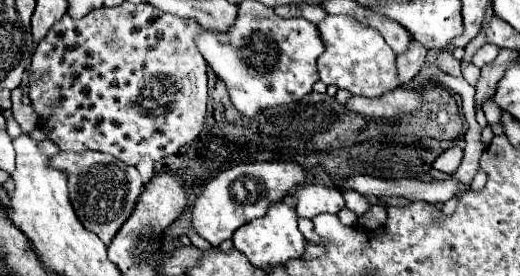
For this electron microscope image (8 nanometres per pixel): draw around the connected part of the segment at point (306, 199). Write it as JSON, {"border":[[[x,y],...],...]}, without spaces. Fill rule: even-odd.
{"border":[[[319,182],[297,186],[293,196],[297,198],[295,210],[301,218],[315,218],[317,214],[323,214],[323,212],[337,214],[345,206],[343,196],[335,186],[327,186]]]}

